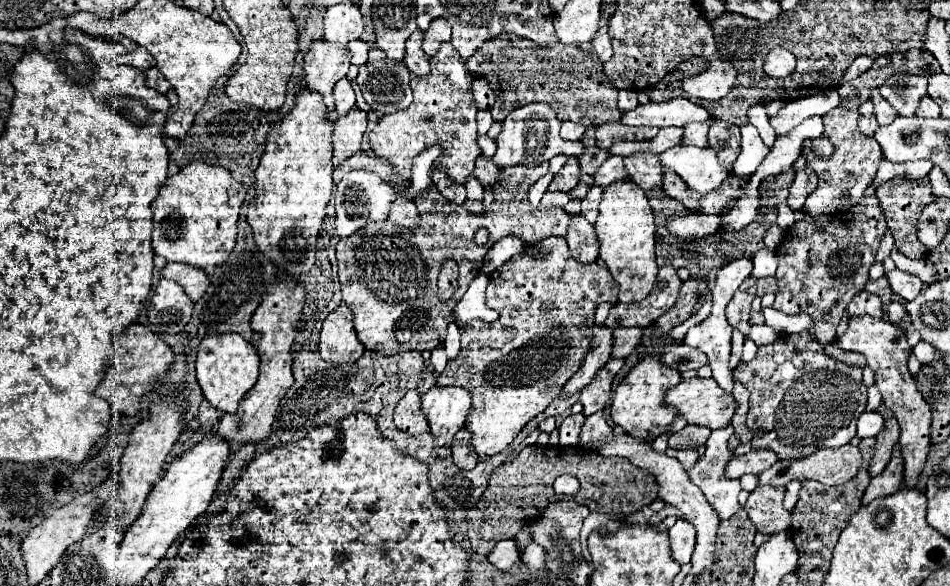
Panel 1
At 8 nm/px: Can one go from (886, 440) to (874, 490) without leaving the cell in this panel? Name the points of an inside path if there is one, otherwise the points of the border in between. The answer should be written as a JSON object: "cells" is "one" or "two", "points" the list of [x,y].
{"cells":"two","points":[[872,478],[880,475],[885,470],[885,467],[887,467],[891,460],[893,449],[898,444]]}

